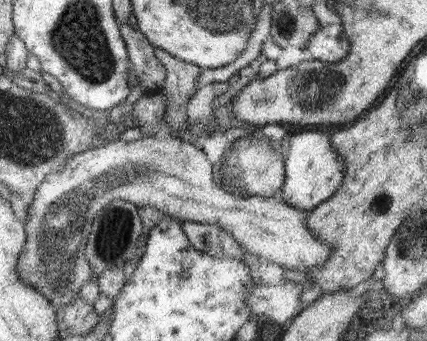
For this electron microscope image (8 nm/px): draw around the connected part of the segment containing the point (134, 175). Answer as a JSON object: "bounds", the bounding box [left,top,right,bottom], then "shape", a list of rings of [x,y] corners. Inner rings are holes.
{"bounds":[16,135,334,309],"shape":[[[155,135],[143,136],[131,142],[118,139],[100,147],[76,152],[60,169],[45,175],[33,202],[29,205],[24,225],[26,241],[16,266],[18,277],[25,284],[36,288],[55,309],[72,302],[78,296],[81,287],[91,280],[93,274],[85,256],[85,247],[93,221],[101,209],[116,199],[129,202],[138,208],[151,207],[160,210],[181,222],[216,224],[231,234],[249,254],[275,262],[283,269],[307,271],[321,266],[329,258],[334,246],[323,244],[315,238],[304,223],[309,210],[293,208],[272,197],[241,197],[232,194],[215,182],[213,168],[214,165],[209,162],[207,155],[194,142],[173,135],[167,138],[156,138]]]}

